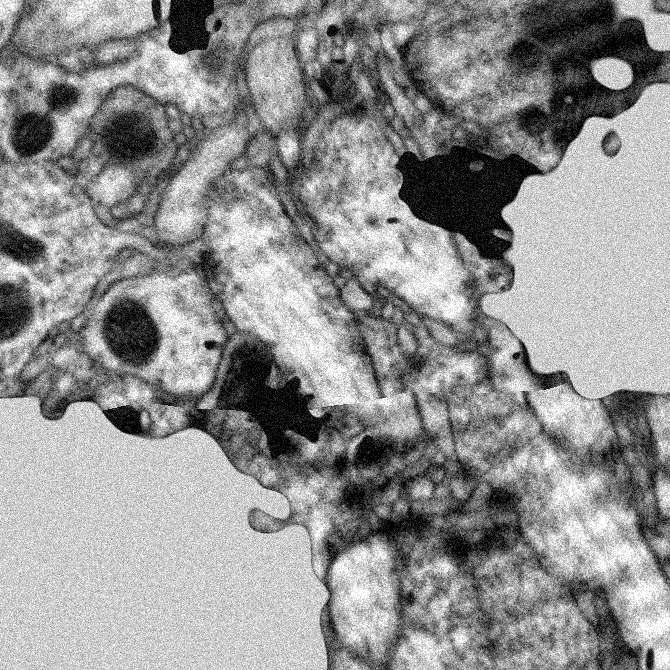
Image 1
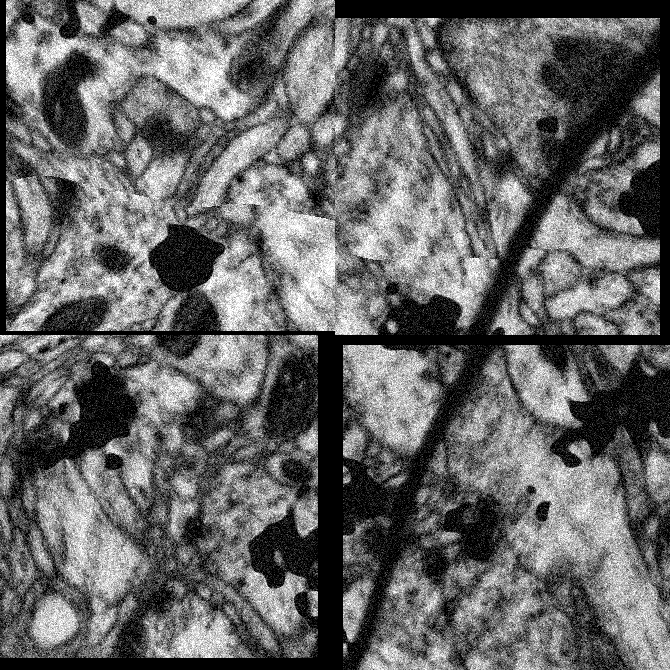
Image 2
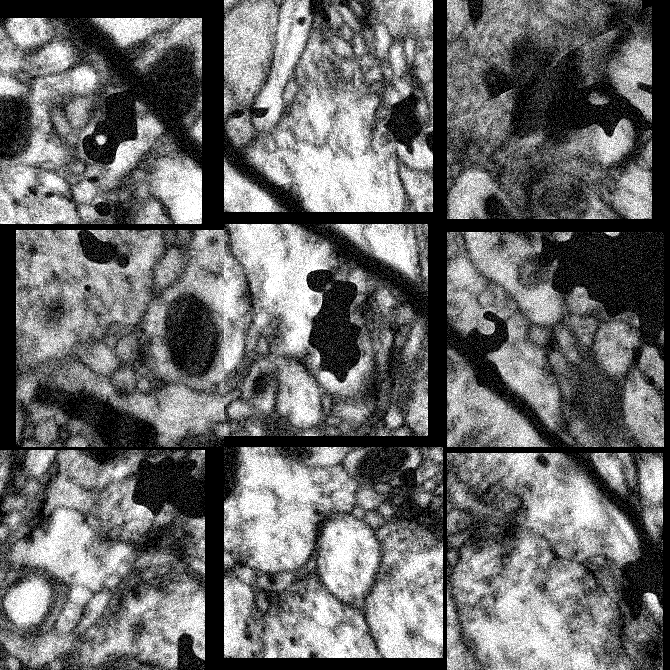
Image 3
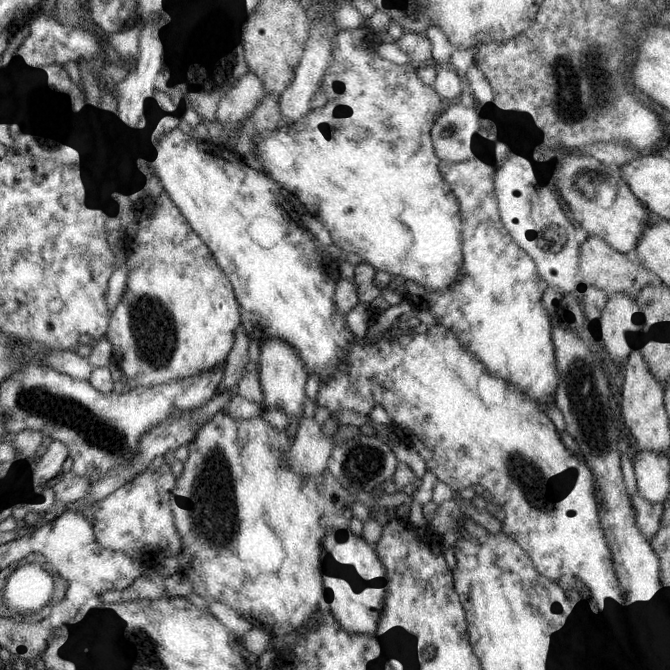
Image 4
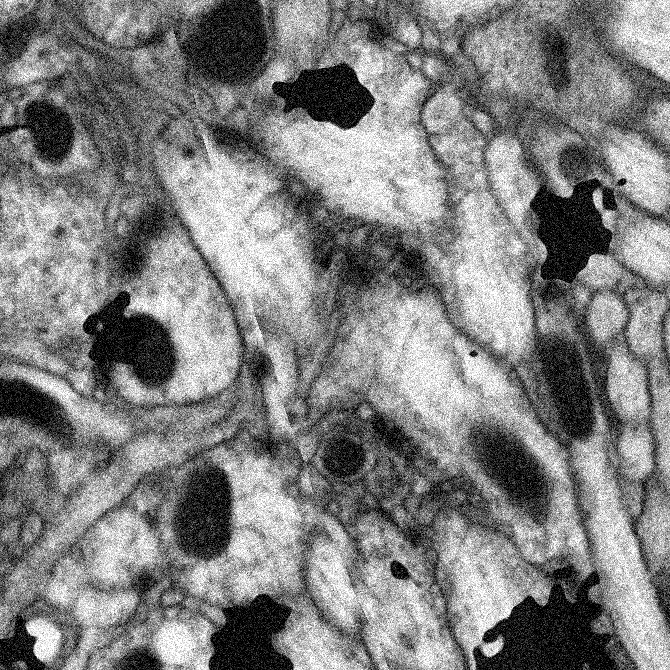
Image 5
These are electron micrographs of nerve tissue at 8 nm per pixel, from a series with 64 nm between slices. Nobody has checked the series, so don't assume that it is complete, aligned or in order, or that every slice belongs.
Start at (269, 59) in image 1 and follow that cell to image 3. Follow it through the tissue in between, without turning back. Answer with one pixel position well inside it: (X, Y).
(247, 30)

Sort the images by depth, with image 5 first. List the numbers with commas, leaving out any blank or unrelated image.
5, 4, 3, 2, 1

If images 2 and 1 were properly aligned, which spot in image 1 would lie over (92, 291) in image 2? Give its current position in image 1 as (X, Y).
(1, 280)

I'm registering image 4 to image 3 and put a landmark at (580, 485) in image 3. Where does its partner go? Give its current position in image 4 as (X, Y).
(553, 507)

